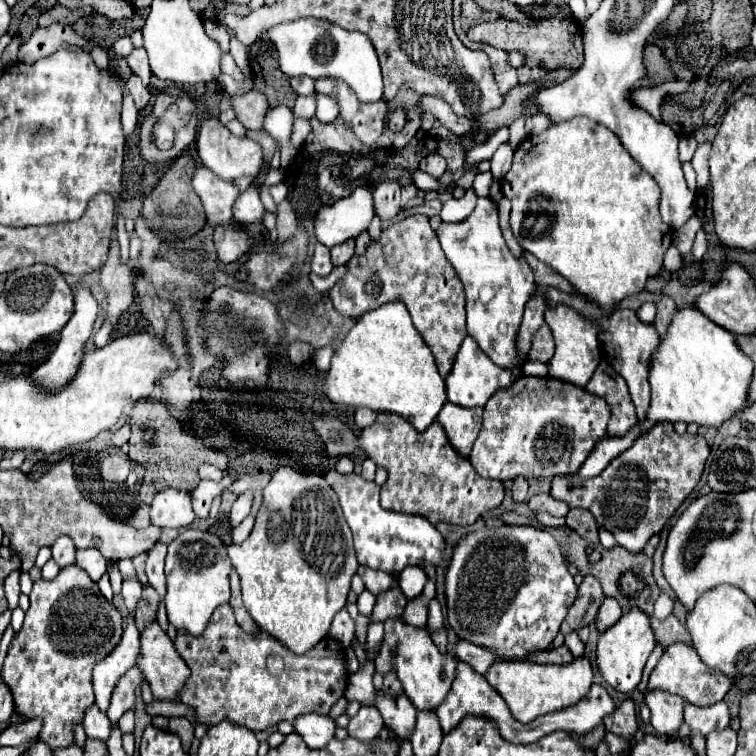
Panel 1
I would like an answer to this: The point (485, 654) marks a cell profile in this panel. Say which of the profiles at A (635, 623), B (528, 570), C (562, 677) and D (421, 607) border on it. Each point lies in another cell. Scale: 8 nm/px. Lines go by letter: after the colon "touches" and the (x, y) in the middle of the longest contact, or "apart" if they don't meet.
A: apart
B: touches (483, 646)
C: touches (493, 665)
D: apart

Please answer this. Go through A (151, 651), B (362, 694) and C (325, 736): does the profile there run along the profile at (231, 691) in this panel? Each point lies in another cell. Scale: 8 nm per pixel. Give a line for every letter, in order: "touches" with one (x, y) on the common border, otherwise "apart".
A: touches (189, 669)
B: touches (347, 684)
C: touches (310, 713)

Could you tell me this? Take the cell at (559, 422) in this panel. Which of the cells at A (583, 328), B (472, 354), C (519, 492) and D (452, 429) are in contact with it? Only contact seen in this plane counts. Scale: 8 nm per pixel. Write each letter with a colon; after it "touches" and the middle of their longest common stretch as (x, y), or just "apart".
A: touches (566, 380)
B: touches (500, 388)
C: touches (523, 478)
D: touches (477, 433)

